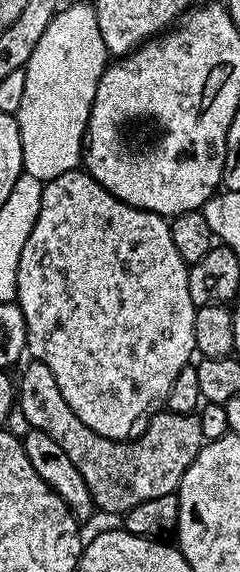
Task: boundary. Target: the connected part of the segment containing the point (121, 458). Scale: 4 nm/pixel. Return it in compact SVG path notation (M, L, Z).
M33 361L27 364L22 376L16 379L17 410L22 410L33 430L48 433L48 437L64 449L72 465L76 465L76 473L84 477L84 485L88 485L99 512L121 516L140 505L140 501L152 501L152 497L177 492L188 465L196 461L204 442L197 414L185 415L163 409L149 416L140 434L129 441L100 437L88 429L72 409L68 409L60 385L56 385L56 377L52 377L48 365Z

